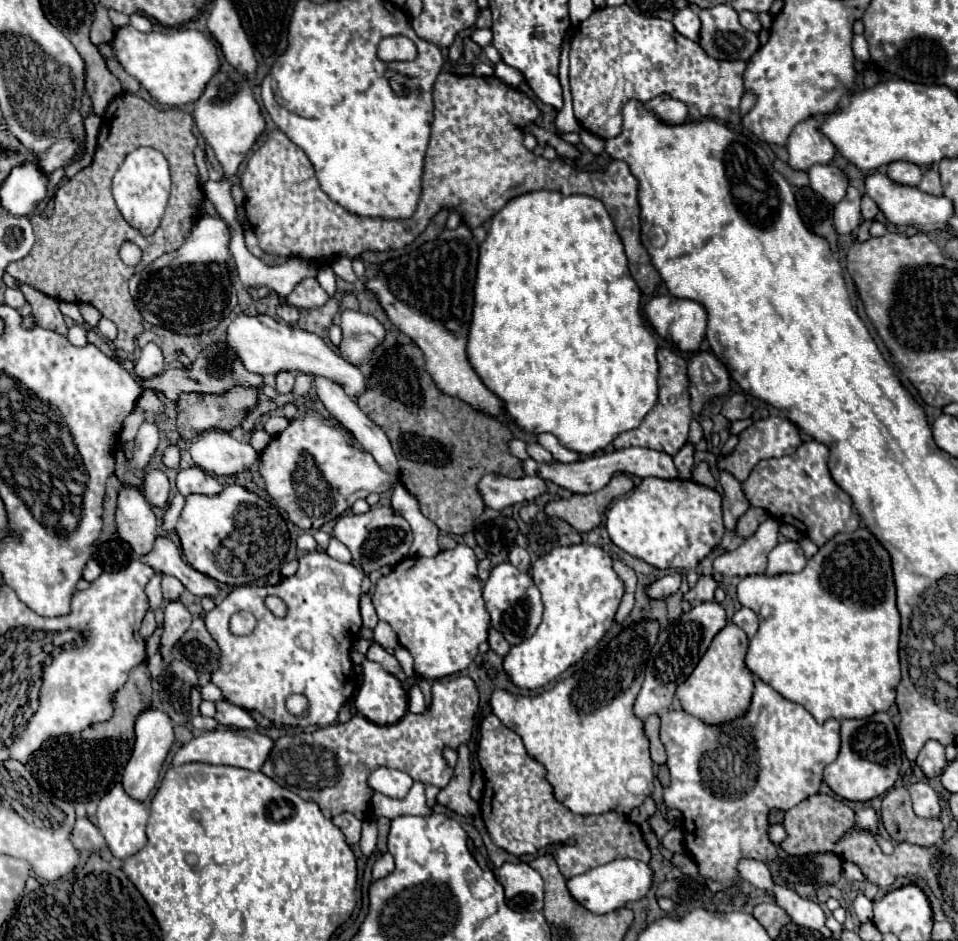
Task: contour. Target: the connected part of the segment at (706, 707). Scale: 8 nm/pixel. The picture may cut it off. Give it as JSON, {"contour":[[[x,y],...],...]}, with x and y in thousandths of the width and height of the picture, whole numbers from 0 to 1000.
{"contour":[[[759,663],[759,667],[755,667],[755,672],[746,676],[734,701],[730,701],[721,718],[707,731],[707,742],[717,759],[730,763],[736,769],[746,772],[763,767],[782,755],[786,738],[786,714],[778,706],[780,682],[782,680],[778,672],[767,663]]]}

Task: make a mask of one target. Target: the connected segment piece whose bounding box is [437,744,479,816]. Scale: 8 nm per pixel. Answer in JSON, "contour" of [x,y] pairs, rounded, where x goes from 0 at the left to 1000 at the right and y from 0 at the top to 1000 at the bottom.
{"contour":[[[485,791],[477,795],[477,812],[475,812],[475,825],[471,831],[458,840],[456,852],[460,857],[467,857],[475,865],[481,867],[496,867],[500,863],[500,854],[490,846],[492,837],[492,814],[490,814],[490,797]]]}

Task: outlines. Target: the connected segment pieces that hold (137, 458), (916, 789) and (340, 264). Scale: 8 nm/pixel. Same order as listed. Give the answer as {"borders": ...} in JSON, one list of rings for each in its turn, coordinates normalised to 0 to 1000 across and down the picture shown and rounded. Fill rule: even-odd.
{"borders":[[[[153,446],[147,451],[145,461],[141,465],[141,474],[139,474],[139,495],[143,506],[147,506],[147,502],[153,497],[158,485],[164,480],[164,474],[166,474],[164,451]]],[[[957,831],[949,837],[951,850],[953,850],[953,863],[961,869],[980,869],[980,848],[974,842],[974,837],[966,831]]],[[[354,272],[354,274],[346,281],[346,285],[348,285],[348,289],[350,289],[354,295],[358,295],[358,298],[362,298],[362,300],[371,300],[371,298],[373,298],[373,293],[371,293],[371,289],[368,289],[368,285],[366,285],[366,274],[362,274],[362,272]]]]}

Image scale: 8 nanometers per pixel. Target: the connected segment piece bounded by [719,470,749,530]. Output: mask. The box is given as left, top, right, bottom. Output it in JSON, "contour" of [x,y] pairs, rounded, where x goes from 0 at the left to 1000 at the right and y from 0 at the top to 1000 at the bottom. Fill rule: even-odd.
{"contour":[[[759,499],[751,502],[751,512],[755,516],[755,536],[753,536],[755,555],[757,555],[757,561],[763,563],[763,561],[767,561],[769,550],[782,540],[782,536],[776,527],[771,510],[767,510]]]}

